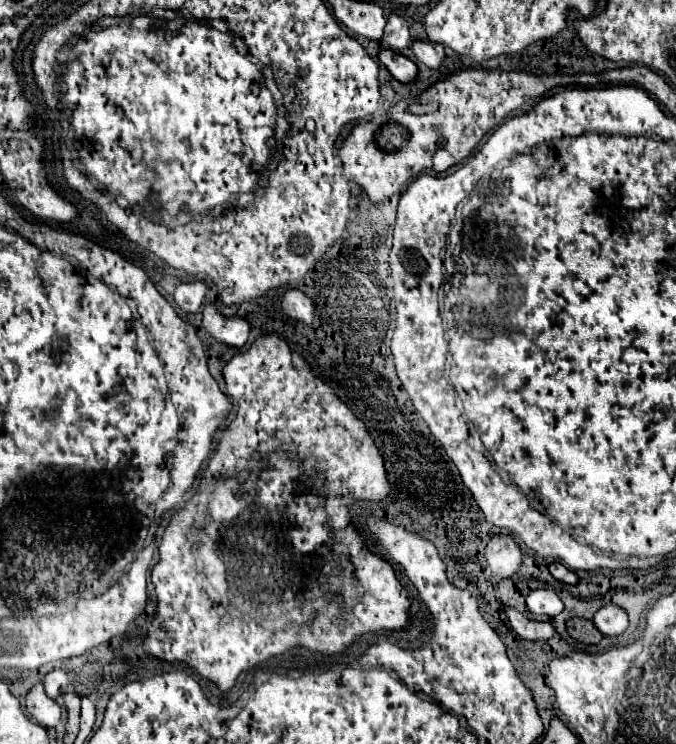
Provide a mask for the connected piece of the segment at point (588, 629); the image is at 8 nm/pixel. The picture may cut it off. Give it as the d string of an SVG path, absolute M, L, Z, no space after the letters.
M570 618L566 622L566 628L568 628L570 636L576 638L578 642L598 644L602 640L602 634L600 634L600 630L596 630L596 626L594 626L592 620L586 620L586 618Z

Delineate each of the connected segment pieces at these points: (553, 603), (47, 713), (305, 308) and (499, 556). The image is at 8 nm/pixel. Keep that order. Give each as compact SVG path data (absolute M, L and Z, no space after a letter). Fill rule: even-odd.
M548 588L532 590L528 594L528 598L526 598L526 604L528 604L528 610L532 614L536 614L536 616L548 616L548 618L558 616L564 610L562 600L554 594L554 590L548 590Z
M36 682L26 694L26 710L28 714L44 728L56 728L60 722L60 706L44 694L42 682Z
M288 288L282 296L282 308L290 318L302 320L304 324L312 322L312 302L310 298L306 298L300 290L296 288Z
M494 536L486 546L488 566L498 578L510 578L522 564L520 546L512 536Z

